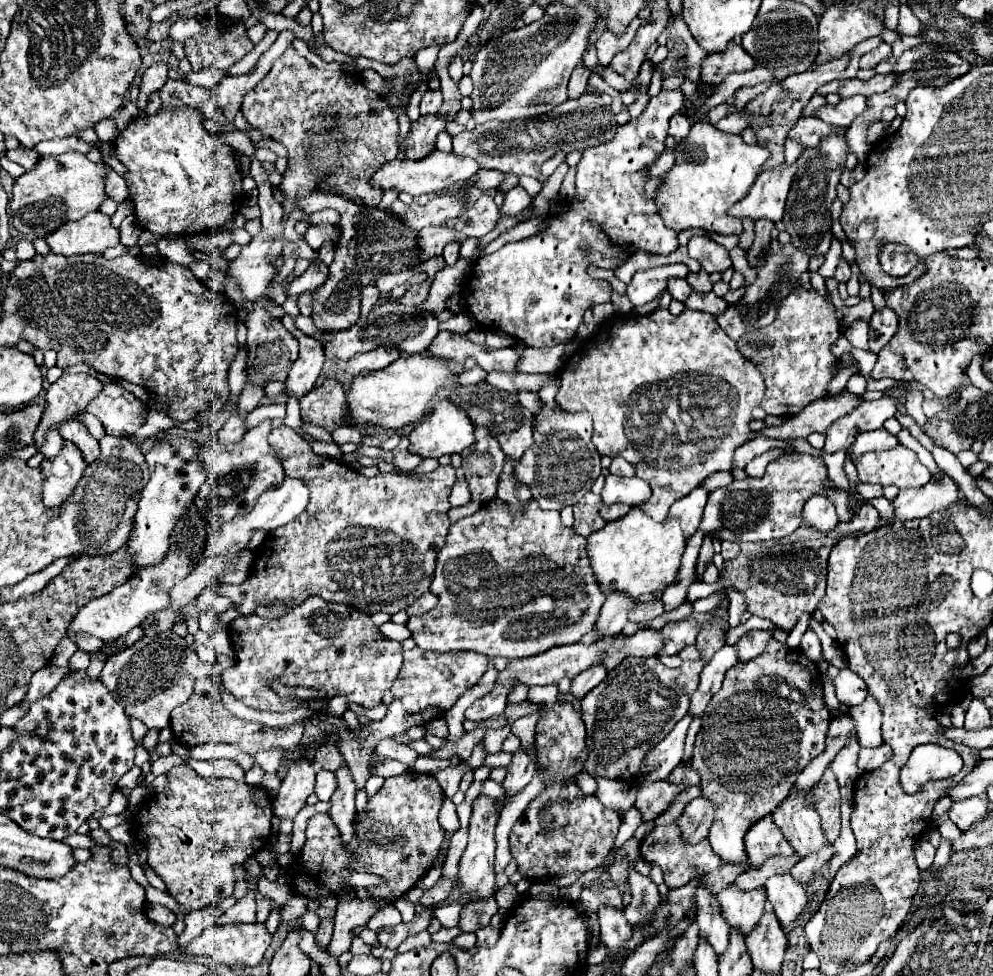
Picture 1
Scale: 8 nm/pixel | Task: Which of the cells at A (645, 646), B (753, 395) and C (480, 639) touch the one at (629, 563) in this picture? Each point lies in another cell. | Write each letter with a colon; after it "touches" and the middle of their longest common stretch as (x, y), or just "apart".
A: apart
B: touches (651, 516)
C: touches (592, 569)

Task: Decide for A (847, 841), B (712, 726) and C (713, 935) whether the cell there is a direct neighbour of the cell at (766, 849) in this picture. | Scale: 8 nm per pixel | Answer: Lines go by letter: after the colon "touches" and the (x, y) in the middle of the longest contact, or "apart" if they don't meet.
A: apart
B: touches (746, 835)
C: apart

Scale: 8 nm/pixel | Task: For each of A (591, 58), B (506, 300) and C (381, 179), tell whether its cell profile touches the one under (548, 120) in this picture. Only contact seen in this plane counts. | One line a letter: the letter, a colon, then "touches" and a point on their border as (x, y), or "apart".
A: apart
B: touches (603, 142)
C: touches (468, 156)

